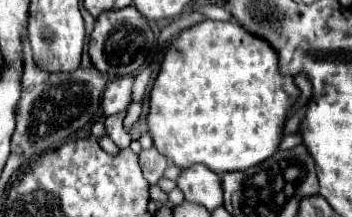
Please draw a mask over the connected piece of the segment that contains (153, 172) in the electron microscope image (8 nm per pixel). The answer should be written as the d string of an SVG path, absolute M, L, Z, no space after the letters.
M155 147L141 151L139 153L139 163L143 167L145 179L149 181L149 185L157 185L157 181L163 177L163 171L167 167L167 159L163 155L159 155L159 151Z

